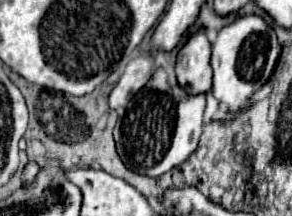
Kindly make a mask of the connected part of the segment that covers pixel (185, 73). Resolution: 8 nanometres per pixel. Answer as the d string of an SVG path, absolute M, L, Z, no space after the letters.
M205 29L189 37L177 55L175 75L187 93L207 93L211 89L211 43Z

